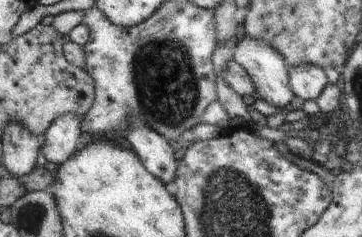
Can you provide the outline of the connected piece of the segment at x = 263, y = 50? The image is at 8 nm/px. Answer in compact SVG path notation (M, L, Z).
M245 35L241 40L236 41L232 60L246 71L260 99L277 107L277 111L290 103L294 95L290 91L286 71L287 67L282 56L277 51L274 51L266 42L253 40L251 37Z

